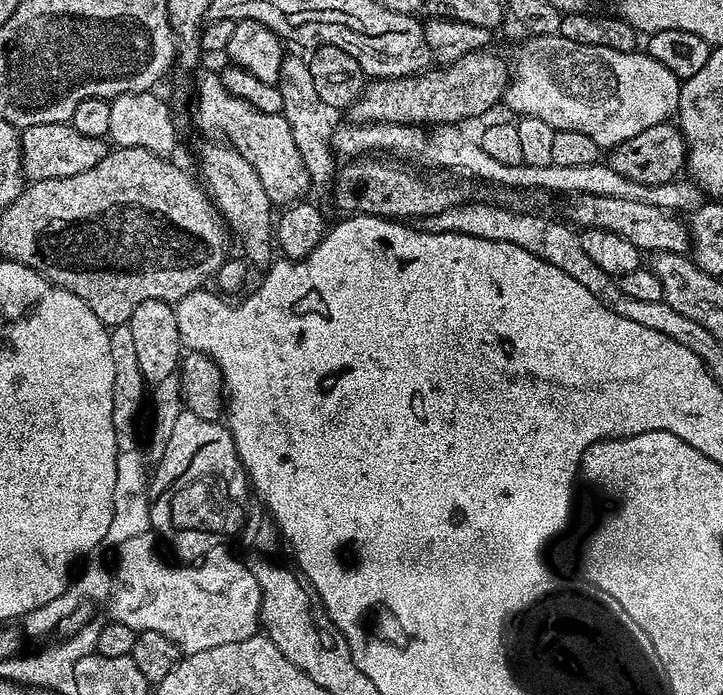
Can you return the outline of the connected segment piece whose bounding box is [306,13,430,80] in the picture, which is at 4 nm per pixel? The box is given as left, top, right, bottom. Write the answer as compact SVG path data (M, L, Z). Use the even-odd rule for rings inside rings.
M309 13L309 28L318 33L312 42L312 48L321 48L322 46L335 46L338 50L345 50L352 58L357 59L365 77L369 79L400 78L412 76L426 70L430 64L427 60L420 60L420 56L427 56L427 52L416 52L412 48L412 31L398 31L395 35L386 35L373 37L362 34L359 29L352 28L348 24L330 22L327 18L317 13Z

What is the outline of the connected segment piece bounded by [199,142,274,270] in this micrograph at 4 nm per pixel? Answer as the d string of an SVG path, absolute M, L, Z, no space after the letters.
M227 142L216 143L220 144L204 144L200 148L201 177L199 176L199 179L202 182L204 179L203 185L222 213L231 235L233 232L237 242L244 244L244 251L242 251L244 260L252 266L257 264L260 270L267 269L274 260L272 200L266 194L266 190L262 190L262 180L258 178L258 174L254 174L254 166L250 166L250 162L246 162Z

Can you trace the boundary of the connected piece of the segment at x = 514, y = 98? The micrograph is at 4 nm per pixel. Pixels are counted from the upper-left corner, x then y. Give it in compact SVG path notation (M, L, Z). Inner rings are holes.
M559 34L529 35L527 39L516 52L514 78L509 79L502 99L517 117L542 118L542 122L557 132L578 130L578 134L587 134L600 149L611 150L642 130L658 126L677 115L682 82L653 56L640 50L623 52L610 50L610 46L582 46L582 42L570 42L570 38L562 38Z

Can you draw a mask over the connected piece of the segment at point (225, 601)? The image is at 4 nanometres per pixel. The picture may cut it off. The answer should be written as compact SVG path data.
M143 532L137 536L125 535L124 541L115 549L116 572L114 568L114 579L110 584L110 601L112 600L111 619L130 626L137 634L141 632L166 634L166 638L170 638L170 642L177 644L181 653L184 654L210 650L214 646L226 646L226 642L242 642L246 638L257 635L258 629L261 627L260 603L262 602L262 594L258 586L258 578L254 578L254 574L250 574L247 563L245 563L243 559L235 560L235 558L227 552L229 549L221 546L210 549L199 562L171 562L172 564L167 564L167 562L160 557L160 552L156 549L156 544L158 545L158 540L155 535Z

